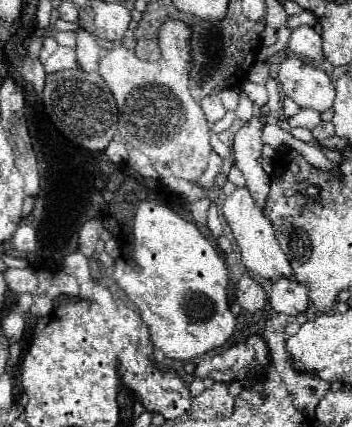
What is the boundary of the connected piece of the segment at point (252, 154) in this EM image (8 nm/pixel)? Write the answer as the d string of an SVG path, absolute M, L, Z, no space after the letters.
M253 116L235 132L233 138L235 166L243 172L247 188L255 196L259 206L265 204L269 192L269 176L261 168L261 148L263 148L261 134L263 134L263 118Z

